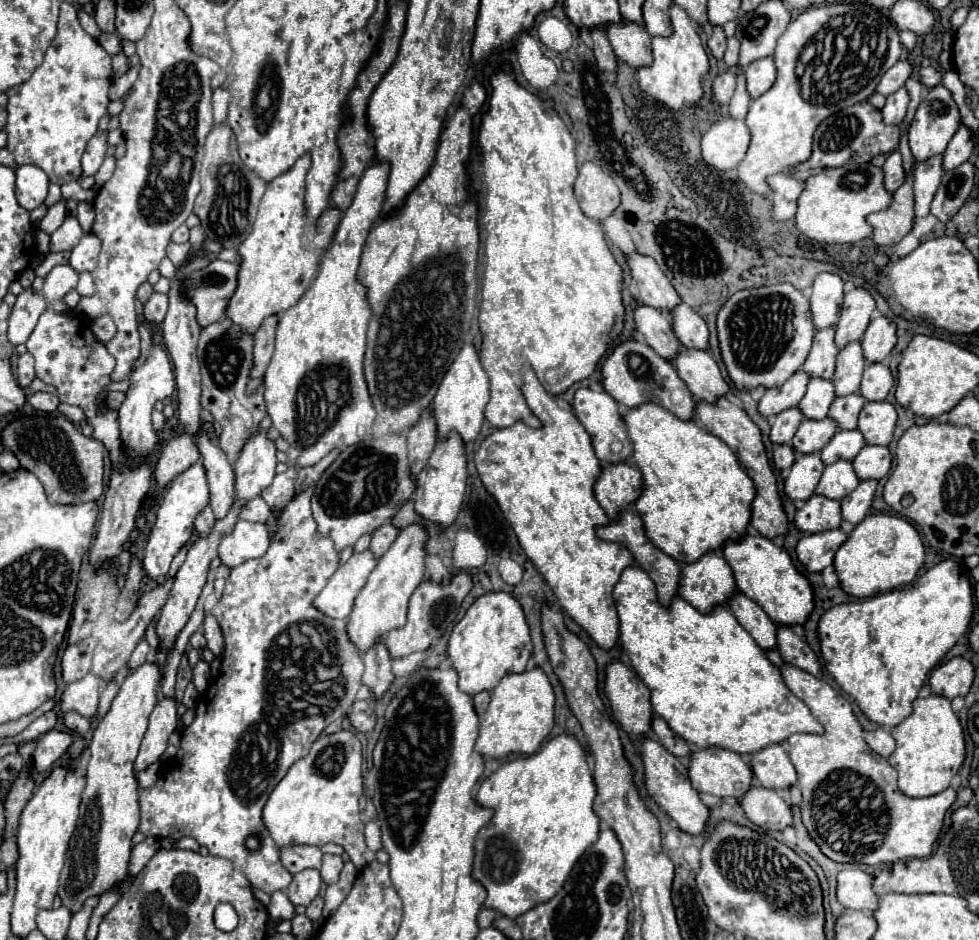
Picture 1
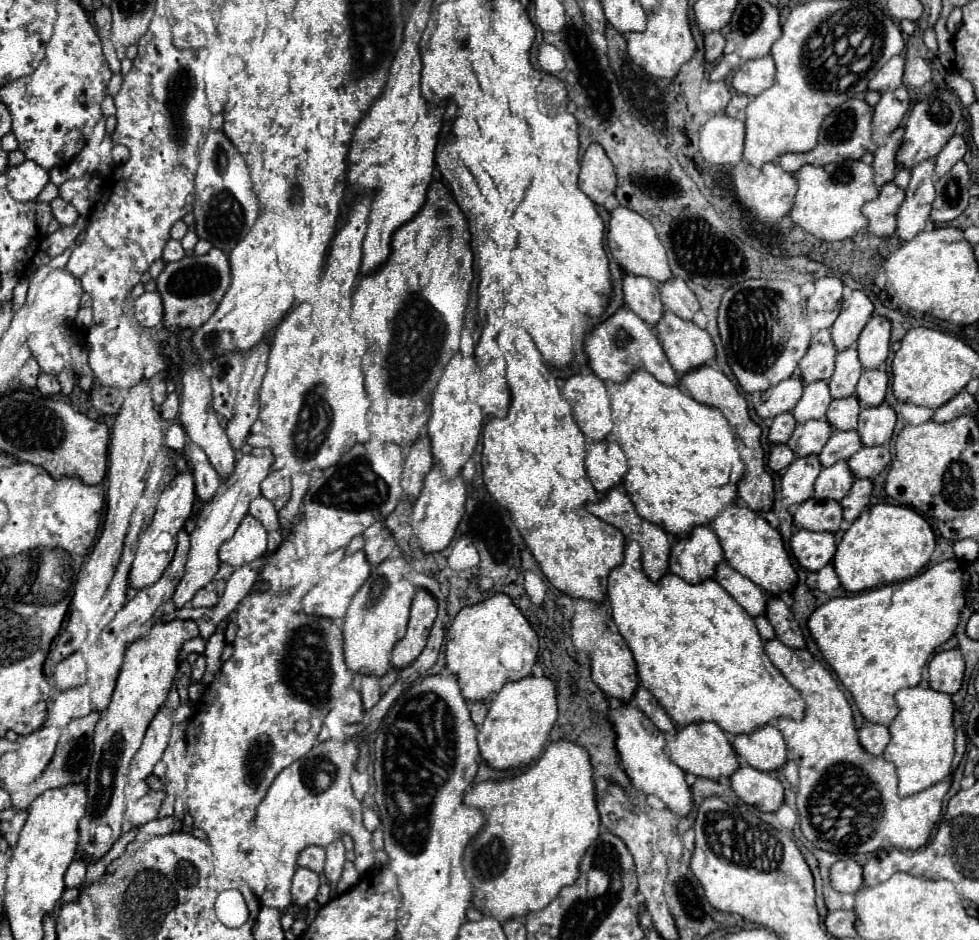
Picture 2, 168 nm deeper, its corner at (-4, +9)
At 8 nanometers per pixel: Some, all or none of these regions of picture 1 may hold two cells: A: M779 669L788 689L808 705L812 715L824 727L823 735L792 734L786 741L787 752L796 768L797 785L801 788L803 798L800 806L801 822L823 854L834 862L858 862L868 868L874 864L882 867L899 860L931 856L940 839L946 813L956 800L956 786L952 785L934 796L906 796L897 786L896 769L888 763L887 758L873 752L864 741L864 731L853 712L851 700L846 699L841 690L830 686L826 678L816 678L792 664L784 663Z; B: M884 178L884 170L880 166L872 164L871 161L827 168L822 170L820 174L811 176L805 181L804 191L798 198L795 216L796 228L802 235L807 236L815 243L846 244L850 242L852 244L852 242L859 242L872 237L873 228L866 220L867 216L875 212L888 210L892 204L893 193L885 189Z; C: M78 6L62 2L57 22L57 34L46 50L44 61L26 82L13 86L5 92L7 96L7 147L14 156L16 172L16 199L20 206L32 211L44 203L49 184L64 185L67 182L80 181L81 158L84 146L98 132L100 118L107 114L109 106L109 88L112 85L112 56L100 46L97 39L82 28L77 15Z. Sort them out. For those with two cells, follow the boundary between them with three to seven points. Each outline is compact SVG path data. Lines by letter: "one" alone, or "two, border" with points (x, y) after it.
A: one
B: one
C: two, border (17, 166), (28, 163), (37, 165), (51, 182)

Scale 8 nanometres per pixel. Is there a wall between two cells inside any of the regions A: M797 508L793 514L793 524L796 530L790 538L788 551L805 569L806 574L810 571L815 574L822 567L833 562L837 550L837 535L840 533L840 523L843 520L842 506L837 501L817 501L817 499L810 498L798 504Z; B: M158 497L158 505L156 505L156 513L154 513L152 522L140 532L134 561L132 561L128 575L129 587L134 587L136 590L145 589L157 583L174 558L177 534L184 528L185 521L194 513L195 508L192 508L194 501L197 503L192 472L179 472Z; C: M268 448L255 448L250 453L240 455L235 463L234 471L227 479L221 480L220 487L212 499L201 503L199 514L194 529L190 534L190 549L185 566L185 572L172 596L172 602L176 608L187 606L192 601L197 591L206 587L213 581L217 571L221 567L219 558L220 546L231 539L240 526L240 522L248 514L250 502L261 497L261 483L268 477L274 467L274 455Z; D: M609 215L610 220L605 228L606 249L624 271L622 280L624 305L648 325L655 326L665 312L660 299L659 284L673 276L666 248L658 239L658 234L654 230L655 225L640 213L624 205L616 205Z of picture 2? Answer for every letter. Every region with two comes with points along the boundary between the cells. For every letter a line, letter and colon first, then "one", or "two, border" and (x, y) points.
A: two, border (796, 529), (804, 528), (814, 531), (826, 531), (836, 535)
B: one
C: one
D: two, border (624, 272), (648, 276), (659, 283)

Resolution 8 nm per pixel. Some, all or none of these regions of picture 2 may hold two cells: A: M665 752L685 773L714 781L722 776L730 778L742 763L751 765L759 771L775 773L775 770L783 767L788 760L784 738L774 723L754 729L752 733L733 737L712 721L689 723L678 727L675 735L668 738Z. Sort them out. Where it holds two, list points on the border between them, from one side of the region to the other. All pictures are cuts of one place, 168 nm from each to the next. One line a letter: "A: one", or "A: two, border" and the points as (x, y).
A: two, border (731, 737), (731, 747), (735, 755), (742, 762)

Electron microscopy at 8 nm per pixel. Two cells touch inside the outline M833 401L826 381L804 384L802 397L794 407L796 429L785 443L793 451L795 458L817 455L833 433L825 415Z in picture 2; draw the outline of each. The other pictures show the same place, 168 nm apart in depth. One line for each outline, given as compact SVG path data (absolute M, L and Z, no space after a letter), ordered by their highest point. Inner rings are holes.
M815 381L804 384L802 397L791 412L797 424L824 419L832 401L833 397L830 395L828 382Z
M827 419L810 420L797 424L796 429L785 443L793 451L795 458L817 455L833 433Z

